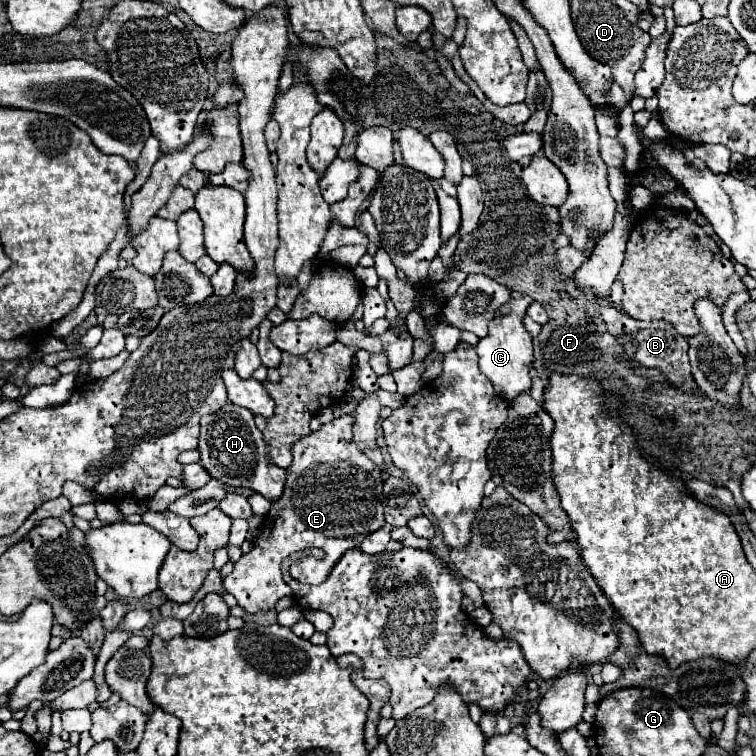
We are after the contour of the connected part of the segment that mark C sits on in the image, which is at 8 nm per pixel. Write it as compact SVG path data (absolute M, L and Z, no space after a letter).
M513 291L511 301L505 303L489 323L489 335L481 339L475 347L479 355L479 369L491 379L493 387L505 401L513 401L517 395L529 391L531 387L531 365L533 365L533 341L527 333L523 319L527 307L531 305L531 297Z

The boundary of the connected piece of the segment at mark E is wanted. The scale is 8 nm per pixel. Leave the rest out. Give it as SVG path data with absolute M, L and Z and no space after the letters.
M345 415L325 423L319 431L293 445L293 463L287 469L285 491L263 517L265 525L253 541L253 555L241 555L233 571L223 579L225 591L237 599L243 611L259 613L275 609L281 597L293 595L281 577L281 561L287 555L307 547L323 549L327 553L323 559L325 581L345 551L357 547L363 537L385 525L379 467L353 443L353 425L355 419Z

